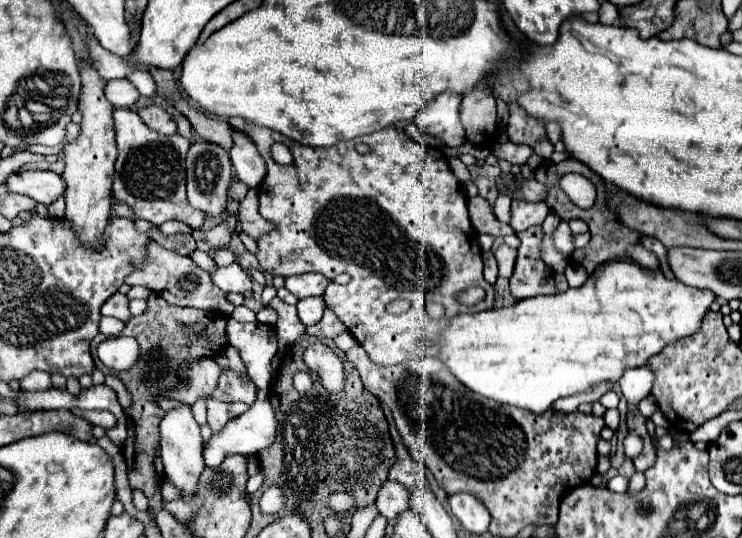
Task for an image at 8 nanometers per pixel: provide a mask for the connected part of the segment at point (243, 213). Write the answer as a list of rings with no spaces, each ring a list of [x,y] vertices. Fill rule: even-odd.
[[[249,191],[247,197],[241,201],[239,205],[239,221],[241,221],[241,227],[247,235],[251,235],[253,239],[259,239],[263,233],[267,233],[269,229],[275,229],[275,225],[267,219],[263,219],[257,211],[257,191]]]

